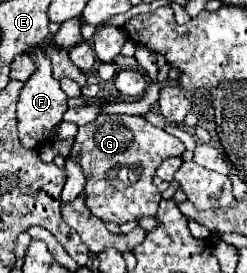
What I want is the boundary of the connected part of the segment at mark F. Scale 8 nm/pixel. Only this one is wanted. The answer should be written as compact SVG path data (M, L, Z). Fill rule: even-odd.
M41 46L31 48L33 58L37 58L39 68L35 70L35 74L25 82L19 102L17 102L17 118L19 118L19 140L25 148L39 148L45 140L49 140L51 130L63 120L63 114L67 110L67 96L65 92L59 88L59 82L53 80L51 76L51 66L49 60L43 52Z

